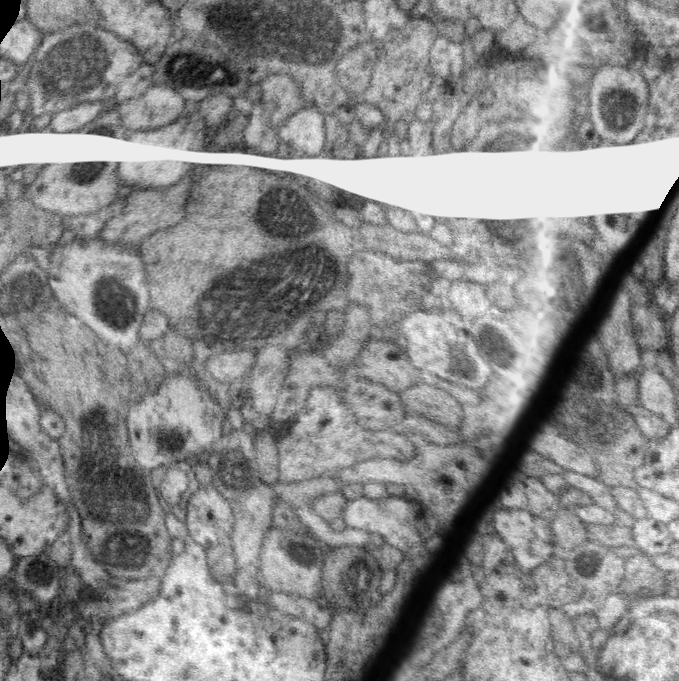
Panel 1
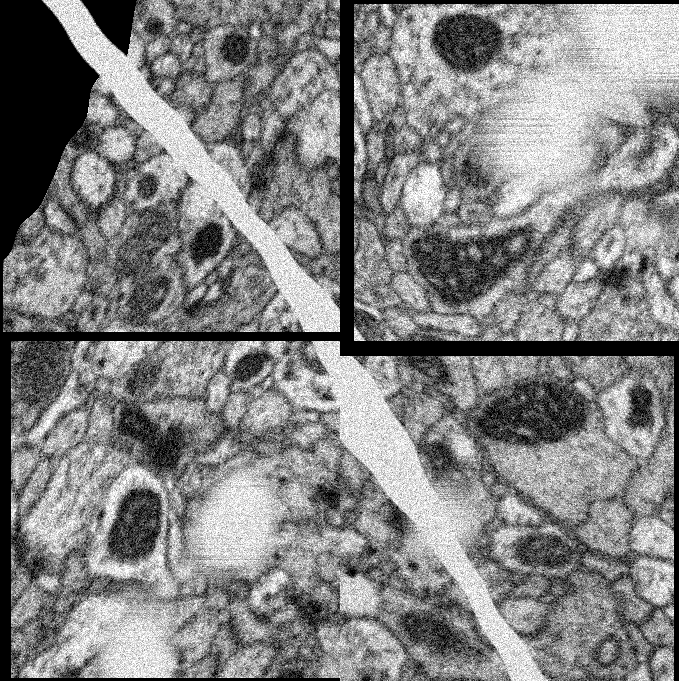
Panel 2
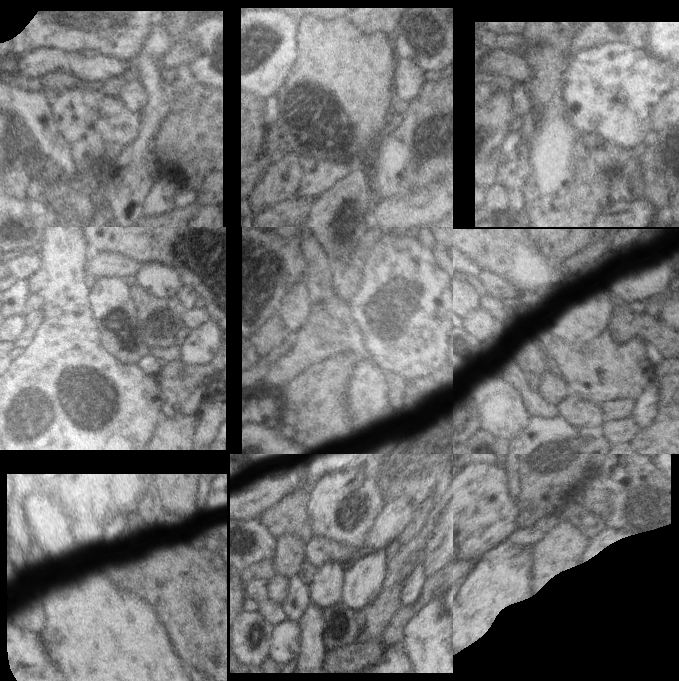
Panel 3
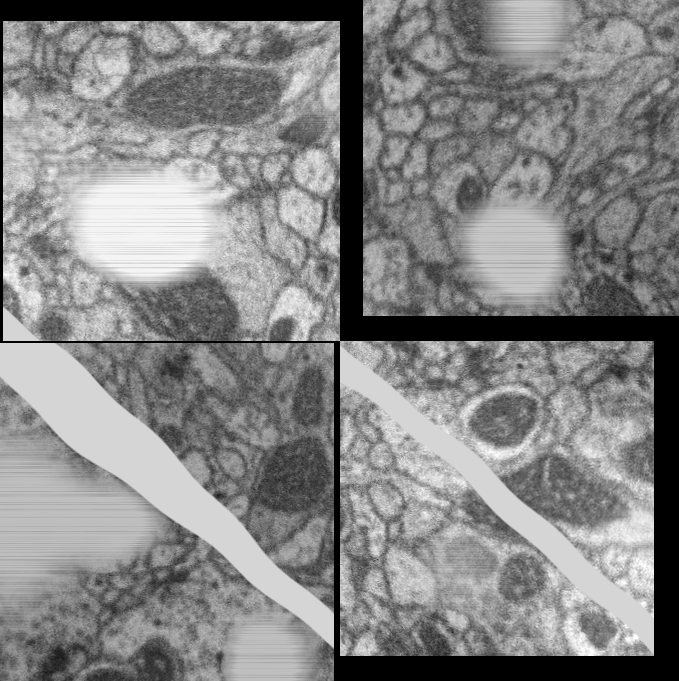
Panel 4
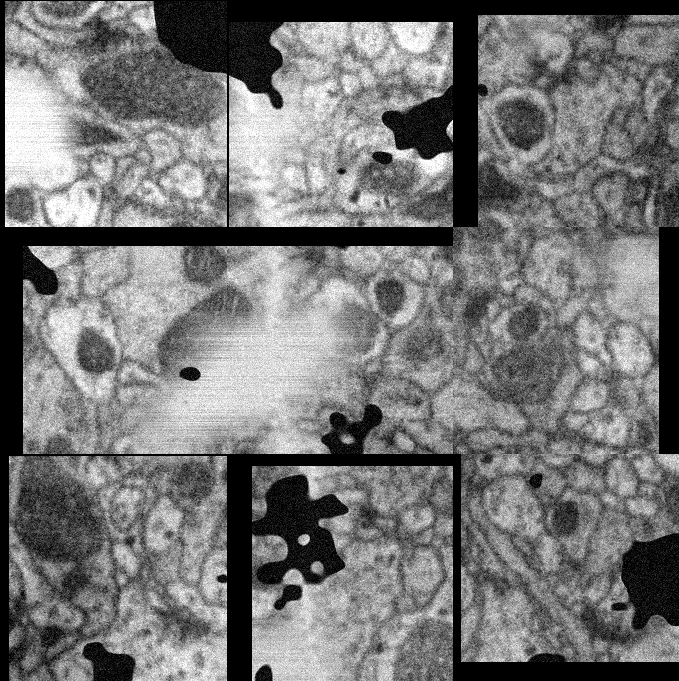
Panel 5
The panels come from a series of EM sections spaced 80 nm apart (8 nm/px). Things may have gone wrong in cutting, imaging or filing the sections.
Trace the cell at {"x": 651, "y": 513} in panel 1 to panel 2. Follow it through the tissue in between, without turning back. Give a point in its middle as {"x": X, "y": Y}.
{"x": 98, "y": 109}

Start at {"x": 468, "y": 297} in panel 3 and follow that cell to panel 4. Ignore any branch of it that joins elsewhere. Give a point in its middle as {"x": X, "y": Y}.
{"x": 648, "y": 572}

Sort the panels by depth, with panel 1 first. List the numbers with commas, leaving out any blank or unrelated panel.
1, 5, 4, 2, 3

